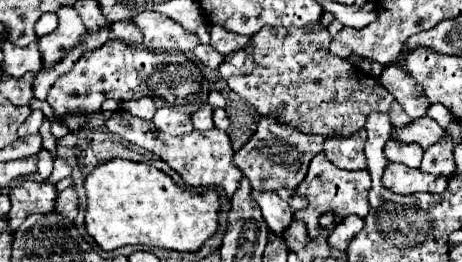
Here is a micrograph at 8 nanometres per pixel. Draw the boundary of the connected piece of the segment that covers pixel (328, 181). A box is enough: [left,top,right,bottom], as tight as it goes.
[294,153,370,241]

